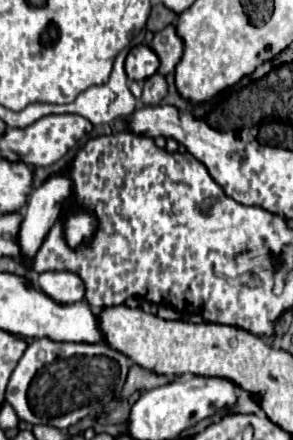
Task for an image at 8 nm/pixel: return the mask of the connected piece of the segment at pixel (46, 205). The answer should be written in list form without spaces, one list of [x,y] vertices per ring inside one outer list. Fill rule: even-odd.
[[[52,174],[40,188],[32,190],[22,214],[18,246],[26,260],[32,260],[40,250],[48,230],[58,222],[64,200],[72,194],[70,176]]]

